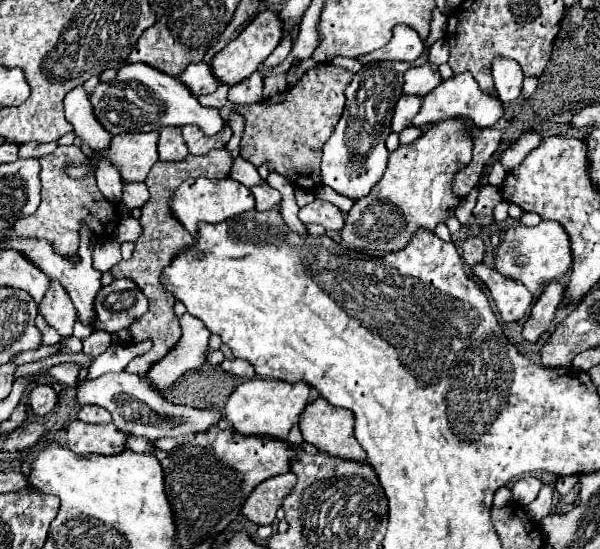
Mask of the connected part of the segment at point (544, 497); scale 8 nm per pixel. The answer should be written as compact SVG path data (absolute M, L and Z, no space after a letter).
M543 484L537 500L533 500L533 504L525 508L533 522L539 522L541 518L547 516L547 510L551 510L551 502L553 502L551 496L553 496L553 484Z

